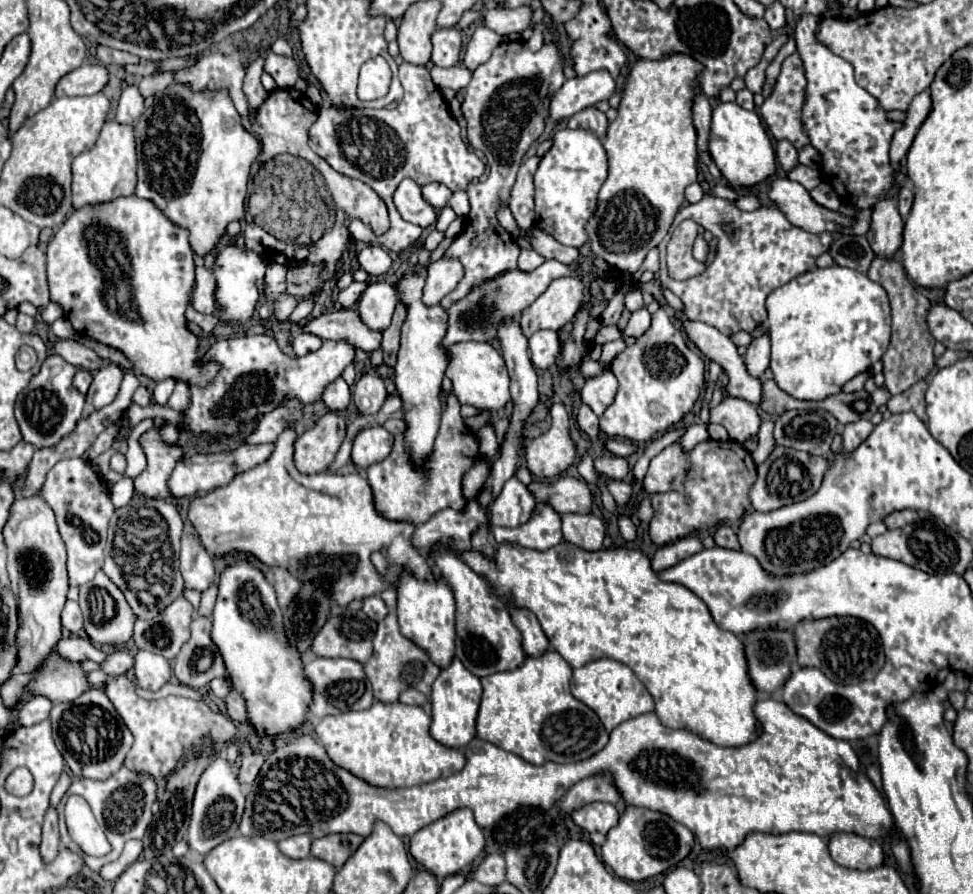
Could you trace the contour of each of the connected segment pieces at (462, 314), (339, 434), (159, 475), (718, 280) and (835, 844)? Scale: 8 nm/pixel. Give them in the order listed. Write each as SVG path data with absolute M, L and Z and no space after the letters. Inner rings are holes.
M545 261L543 265L539 265L533 271L521 271L521 269L509 269L493 279L487 279L483 283L477 283L469 289L469 293L455 301L449 309L447 309L447 333L441 339L443 347L449 347L453 343L459 341L485 341L485 343L493 343L499 339L499 327L513 319L519 321L523 311L549 287L549 283L557 277L565 277L565 275L579 275L579 271L575 267L567 267L559 261Z
M327 411L315 423L299 435L295 445L295 465L301 473L323 473L335 461L335 455L345 439L347 423L337 411Z
M153 427L139 437L139 445L147 457L147 467L133 479L135 491L151 499L169 499L169 477L175 465L185 457L187 447L179 443L165 443L161 429Z
M701 183L705 197L695 203L683 207L675 216L667 237L659 245L661 251L661 269L659 279L663 287L669 287L685 305L685 315L691 321L703 321L723 335L733 335L739 331L753 331L759 323L767 319L765 297L789 283L793 277L815 269L815 259L821 253L829 251L833 237L829 233L807 233L789 223L789 219L777 207L759 207L755 211L739 211L731 201L709 197L709 185ZM685 219L693 219L701 227L709 227L711 235L719 239L715 261L707 265L707 269L691 279L675 281L667 275L666 245L672 230ZM721 223L731 223L735 227L733 237L725 235Z
M835 833L829 839L829 851L833 861L857 871L875 869L883 865L885 859L879 841L851 833Z

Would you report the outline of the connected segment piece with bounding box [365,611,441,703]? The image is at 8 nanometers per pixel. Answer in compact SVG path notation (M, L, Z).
M393 611L379 623L377 635L373 639L373 647L375 647L375 651L373 651L371 659L365 663L365 673L373 685L377 701L397 703L399 695L409 687L415 687L417 691L421 691L425 695L431 693L431 685L437 679L437 675L441 673L441 669L429 661L429 657L423 649L419 649L415 643L411 643L409 639L405 639L401 635L397 615Z

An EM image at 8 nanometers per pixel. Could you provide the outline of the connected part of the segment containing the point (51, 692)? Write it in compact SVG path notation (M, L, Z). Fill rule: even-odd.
M57 653L49 655L39 671L39 677L27 685L27 691L45 695L53 703L73 701L89 689L81 663L67 663Z

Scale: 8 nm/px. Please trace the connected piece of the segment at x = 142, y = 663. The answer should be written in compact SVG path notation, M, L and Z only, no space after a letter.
M139 651L135 655L135 665L133 665L133 673L137 677L137 683L143 689L149 691L157 691L161 689L169 677L171 677L171 665L165 657L155 655L155 653L145 653Z

